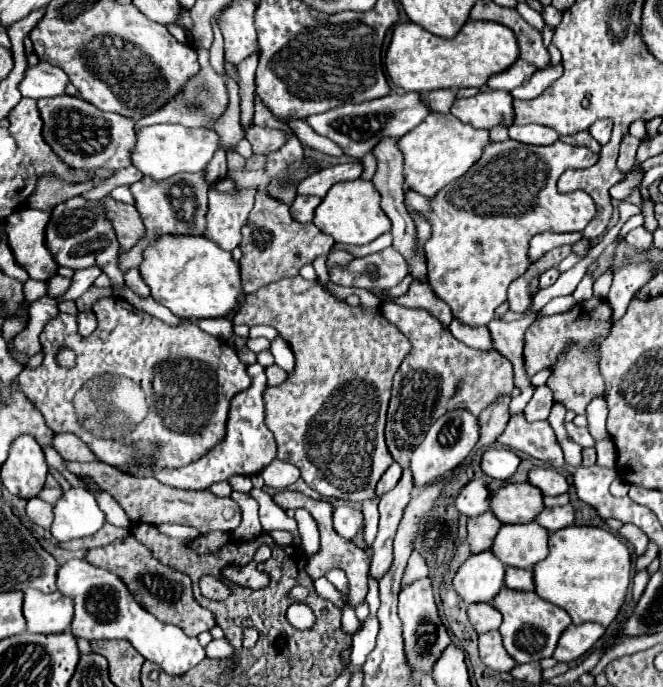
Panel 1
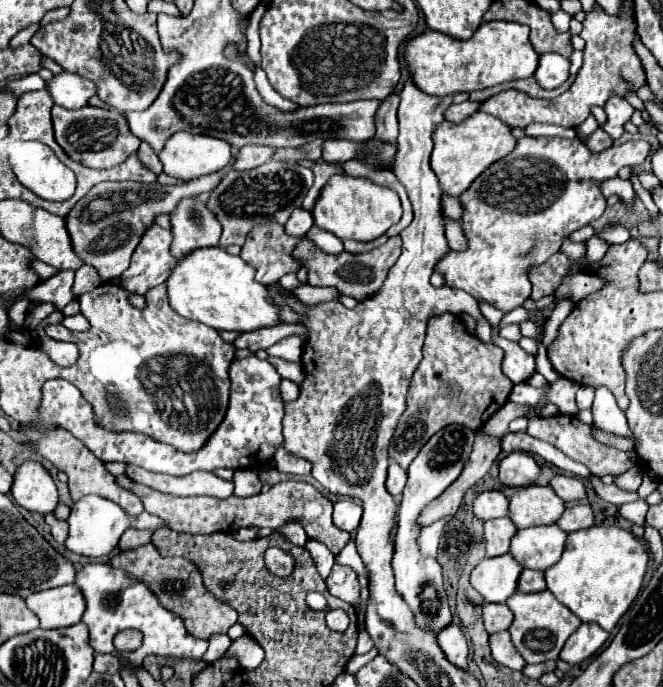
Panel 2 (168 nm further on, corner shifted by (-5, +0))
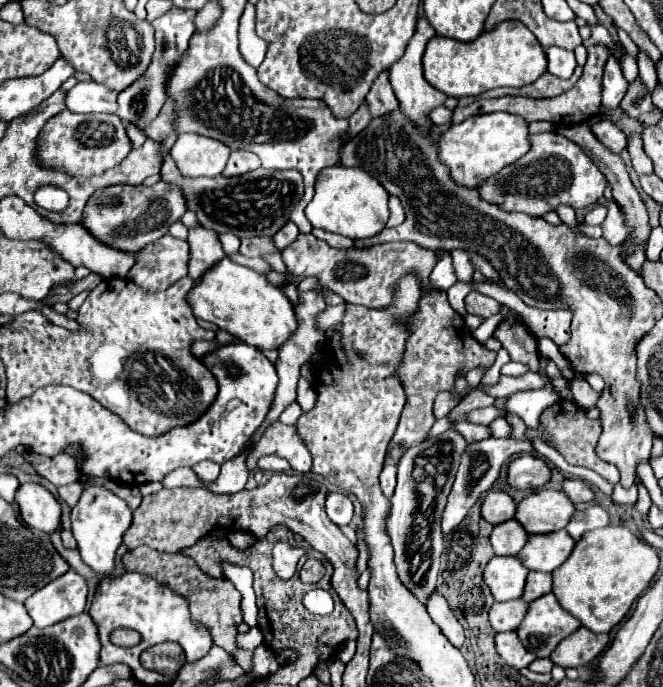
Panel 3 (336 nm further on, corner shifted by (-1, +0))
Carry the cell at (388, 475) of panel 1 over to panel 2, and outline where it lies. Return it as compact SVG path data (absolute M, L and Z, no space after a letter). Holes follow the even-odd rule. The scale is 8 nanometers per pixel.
M391 462L389 464L389 476L387 476L387 490L393 498L401 498L403 488L405 488L405 470L399 464Z

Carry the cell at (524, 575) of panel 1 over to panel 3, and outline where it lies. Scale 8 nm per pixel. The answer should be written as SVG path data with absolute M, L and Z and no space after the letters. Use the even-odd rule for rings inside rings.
M529 572L525 590L523 590L523 600L533 602L535 598L551 592L551 574L545 572Z

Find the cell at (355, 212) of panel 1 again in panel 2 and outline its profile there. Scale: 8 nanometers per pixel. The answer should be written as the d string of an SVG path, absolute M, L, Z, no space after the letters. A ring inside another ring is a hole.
M333 174L333 178L329 178L329 182L323 186L311 214L313 214L315 226L333 232L341 240L369 242L369 240L375 240L381 234L385 234L393 224L399 222L401 202L393 190L379 186L369 178Z

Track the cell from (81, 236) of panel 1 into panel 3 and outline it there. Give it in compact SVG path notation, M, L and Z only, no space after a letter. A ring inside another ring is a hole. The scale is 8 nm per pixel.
M157 182L153 186L113 184L97 190L97 194L89 198L83 210L81 226L91 230L91 234L95 234L101 244L113 246L115 250L127 254L137 254L149 242L165 236L169 226L177 222L185 210L187 206L185 198L181 198L181 190L177 190L177 186L169 186L167 182Z

